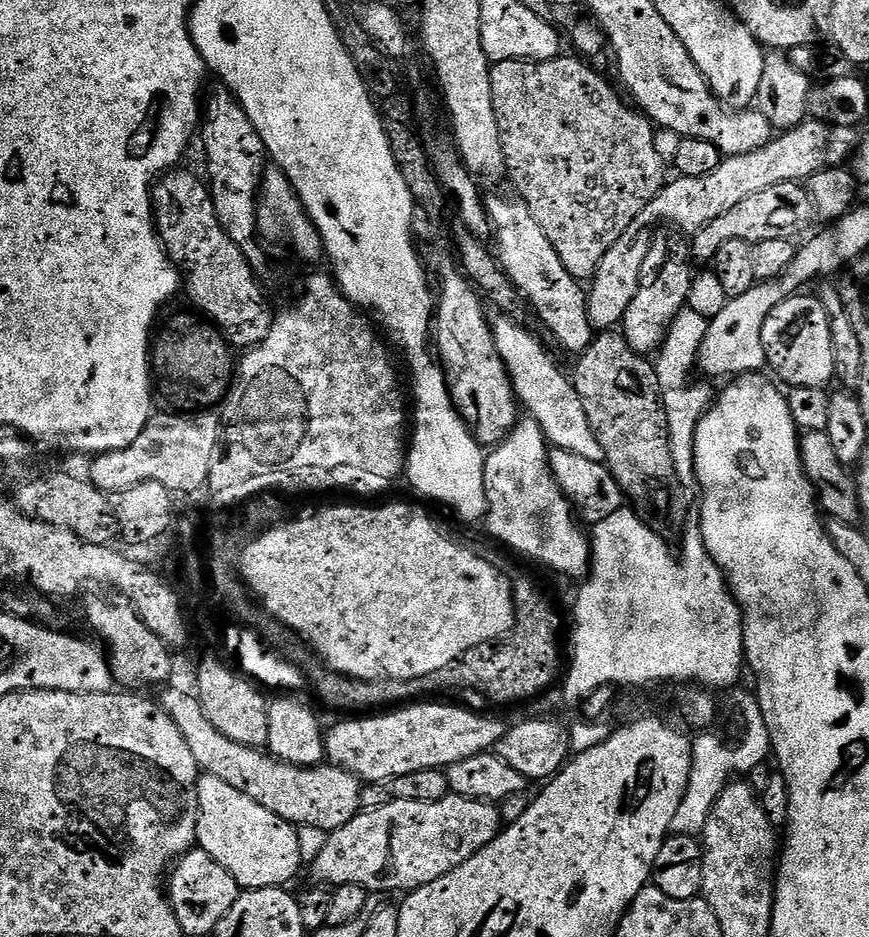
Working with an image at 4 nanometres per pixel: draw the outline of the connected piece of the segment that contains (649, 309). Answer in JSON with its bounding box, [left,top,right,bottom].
[622,230,694,357]

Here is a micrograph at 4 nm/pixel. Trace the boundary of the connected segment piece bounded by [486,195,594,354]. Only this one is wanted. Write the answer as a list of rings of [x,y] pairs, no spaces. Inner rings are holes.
[[[489,195],[486,200],[496,240],[495,257],[513,286],[524,295],[535,317],[539,317],[552,331],[557,342],[573,354],[585,352],[594,339],[585,285],[574,279],[566,266],[562,266],[558,250],[554,250],[550,238],[546,238],[534,214],[530,214],[530,206],[526,206],[524,200],[509,196]]]

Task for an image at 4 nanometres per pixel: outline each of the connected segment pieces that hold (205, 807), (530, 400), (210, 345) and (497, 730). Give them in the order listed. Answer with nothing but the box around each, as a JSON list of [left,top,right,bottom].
[[198,775,300,889],[490,314,607,464],[150,316,234,414],[327,702,509,784]]

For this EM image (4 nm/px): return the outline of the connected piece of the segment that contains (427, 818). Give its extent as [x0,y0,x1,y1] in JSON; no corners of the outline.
[310,794,502,894]

